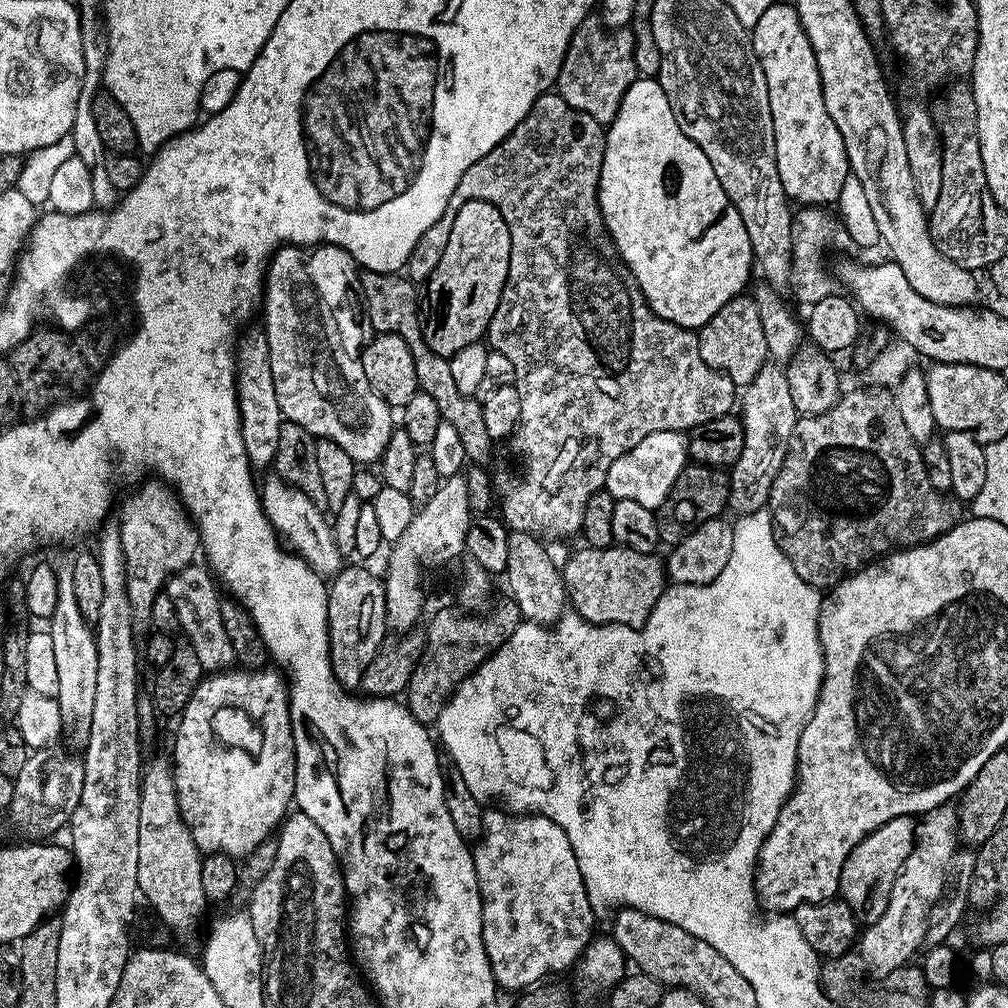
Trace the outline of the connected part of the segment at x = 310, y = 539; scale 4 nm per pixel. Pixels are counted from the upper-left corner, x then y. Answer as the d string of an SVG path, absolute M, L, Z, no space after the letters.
M279 478L271 479L262 484L260 492L260 503L264 506L268 521L286 541L287 547L295 555L301 556L315 572L325 578L334 577L345 567L346 560L332 533L329 517L324 517L325 509L310 502L310 498L306 498L306 494L302 494L302 490L298 490L294 485Z

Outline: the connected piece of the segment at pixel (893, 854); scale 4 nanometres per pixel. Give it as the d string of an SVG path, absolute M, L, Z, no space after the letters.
M911 816L890 818L890 822L878 826L850 850L842 866L839 895L850 906L861 925L867 926L882 918L886 902L890 902L890 890L894 890L894 878L898 878L906 858L910 858L912 853L916 825L917 821Z

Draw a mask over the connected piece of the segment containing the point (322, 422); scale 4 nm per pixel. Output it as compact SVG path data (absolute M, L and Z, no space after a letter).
M333 244L280 248L266 265L263 308L262 331L268 339L270 374L274 374L274 394L278 394L285 421L302 426L317 438L338 442L357 465L375 465L390 442L394 412L366 382L366 370L362 370L360 354L366 343L364 328L366 332L369 323L356 259L345 248Z

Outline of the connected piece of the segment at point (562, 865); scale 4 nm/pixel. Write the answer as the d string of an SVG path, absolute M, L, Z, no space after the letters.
M496 810L500 812L485 811L484 814L484 831L478 837L478 843L472 848L472 861L474 862L474 870L478 878L478 890L480 891L480 901L482 902L482 938L486 946L486 958L490 962L490 970L496 979L497 989L508 992L523 993L525 990L531 989L533 986L539 985L551 972L564 972L573 967L583 956L585 948L592 943L594 939L594 931L592 932L592 919L594 913L590 906L590 898L588 891L584 885L582 874L578 870L578 858L574 858L574 850L570 838L566 838L566 834L562 830L562 826L558 826L550 818L539 814L509 814L504 810Z

